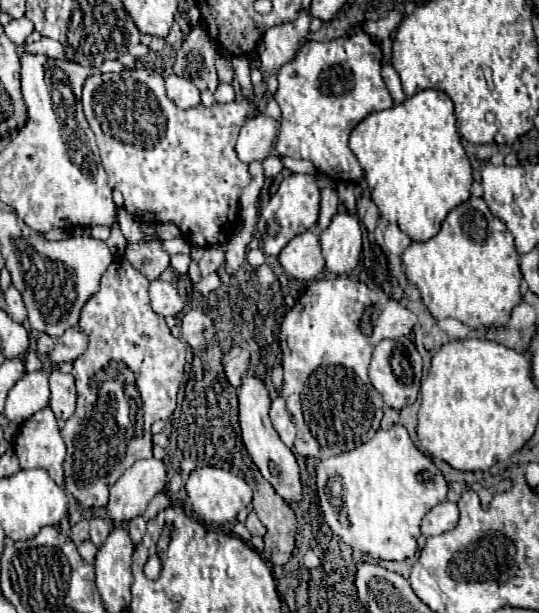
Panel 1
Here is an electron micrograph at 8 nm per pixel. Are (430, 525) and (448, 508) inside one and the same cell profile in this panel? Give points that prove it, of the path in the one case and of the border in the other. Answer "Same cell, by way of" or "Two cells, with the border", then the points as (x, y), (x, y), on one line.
Same cell, by way of (442, 520)

